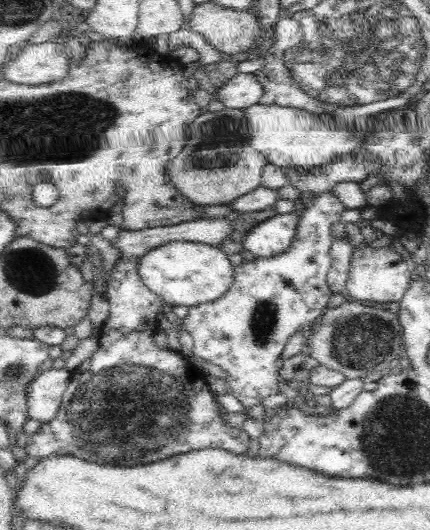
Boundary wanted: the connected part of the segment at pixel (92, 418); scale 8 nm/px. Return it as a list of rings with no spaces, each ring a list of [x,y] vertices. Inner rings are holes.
[[[122,256],[114,265],[112,273],[110,273],[108,290],[104,294],[109,304],[109,317],[102,329],[98,329],[96,333],[99,337],[100,347],[98,347],[96,353],[94,353],[92,357],[86,359],[80,367],[76,367],[76,369],[71,371],[68,387],[66,387],[63,397],[61,398],[61,407],[54,419],[49,423],[42,423],[38,432],[28,436],[27,445],[24,450],[26,450],[30,458],[30,462],[39,461],[40,459],[44,459],[44,457],[52,457],[52,455],[54,457],[73,455],[74,457],[84,458],[84,461],[96,462],[98,465],[132,466],[142,464],[136,463],[136,461],[148,461],[148,464],[150,464],[154,461],[158,461],[158,459],[163,460],[164,457],[172,457],[172,455],[198,451],[199,449],[222,448],[235,454],[244,454],[248,449],[248,441],[250,441],[250,438],[248,434],[242,430],[242,426],[232,427],[223,423],[221,414],[227,412],[219,405],[216,394],[210,390],[210,386],[205,380],[204,373],[191,364],[190,360],[184,358],[180,352],[170,349],[160,349],[155,344],[153,337],[159,329],[157,317],[162,310],[163,302],[160,297],[157,297],[152,291],[149,291],[146,285],[141,281],[139,277],[138,261],[140,261],[139,257],[126,258]]]

